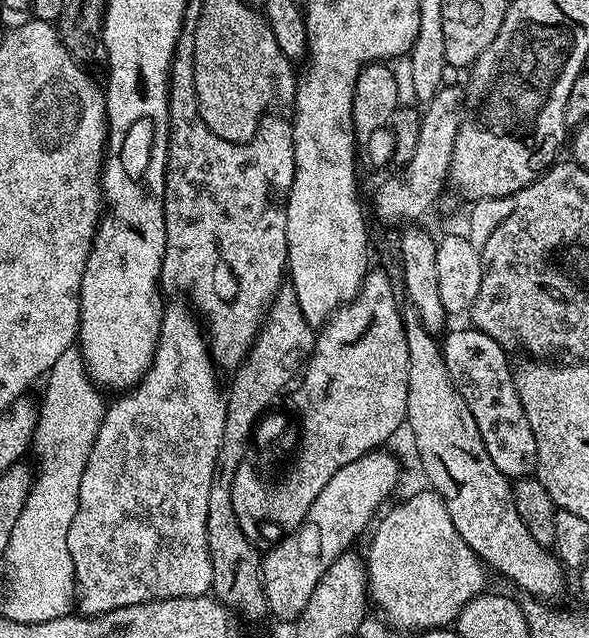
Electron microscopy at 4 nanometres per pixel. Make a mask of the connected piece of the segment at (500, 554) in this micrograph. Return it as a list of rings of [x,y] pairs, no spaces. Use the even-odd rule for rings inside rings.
[[[409,305],[402,308],[405,325],[405,345],[409,345],[409,397],[407,398],[406,426],[411,426],[411,435],[415,438],[415,451],[419,454],[419,463],[427,474],[430,490],[435,491],[445,501],[449,509],[449,517],[453,517],[453,525],[457,525],[457,533],[473,549],[473,553],[483,560],[488,568],[493,567],[505,575],[509,582],[516,583],[523,591],[528,591],[532,600],[551,601],[563,591],[563,570],[561,562],[554,550],[543,547],[525,529],[525,521],[517,514],[515,493],[512,480],[493,465],[493,457],[485,450],[485,441],[481,441],[481,429],[477,429],[477,421],[473,421],[473,413],[469,413],[469,405],[465,405],[465,397],[457,393],[457,385],[453,385],[453,377],[449,377],[449,369],[445,369],[445,357],[440,340],[421,325],[421,317],[417,317],[417,309]]]

